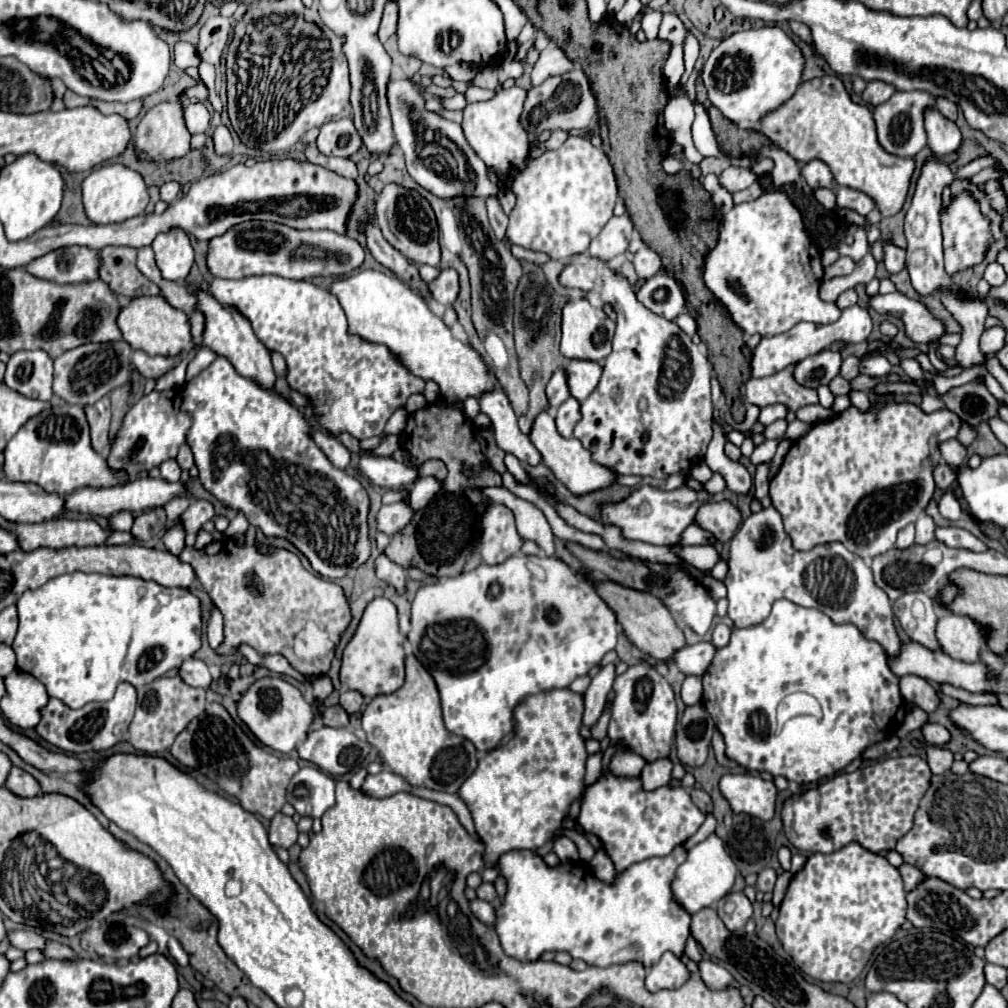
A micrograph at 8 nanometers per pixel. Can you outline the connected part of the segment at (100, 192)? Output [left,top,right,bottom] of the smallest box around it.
[81,163,149,225]

